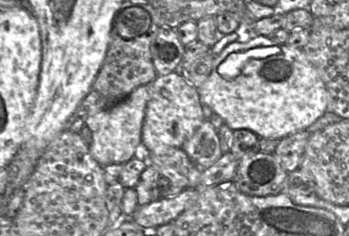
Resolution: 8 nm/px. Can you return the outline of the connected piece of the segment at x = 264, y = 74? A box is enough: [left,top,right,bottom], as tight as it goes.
[198,36,328,139]

